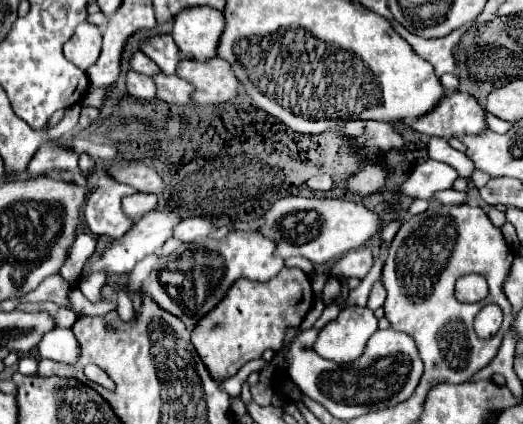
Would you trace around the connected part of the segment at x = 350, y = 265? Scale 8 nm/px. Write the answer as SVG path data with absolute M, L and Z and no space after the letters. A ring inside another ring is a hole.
M359 248L359 250L351 250L351 254L345 254L343 258L339 258L333 268L331 268L331 276L343 276L343 278L365 278L367 272L373 268L375 264L375 256L371 254L371 250L367 248Z

